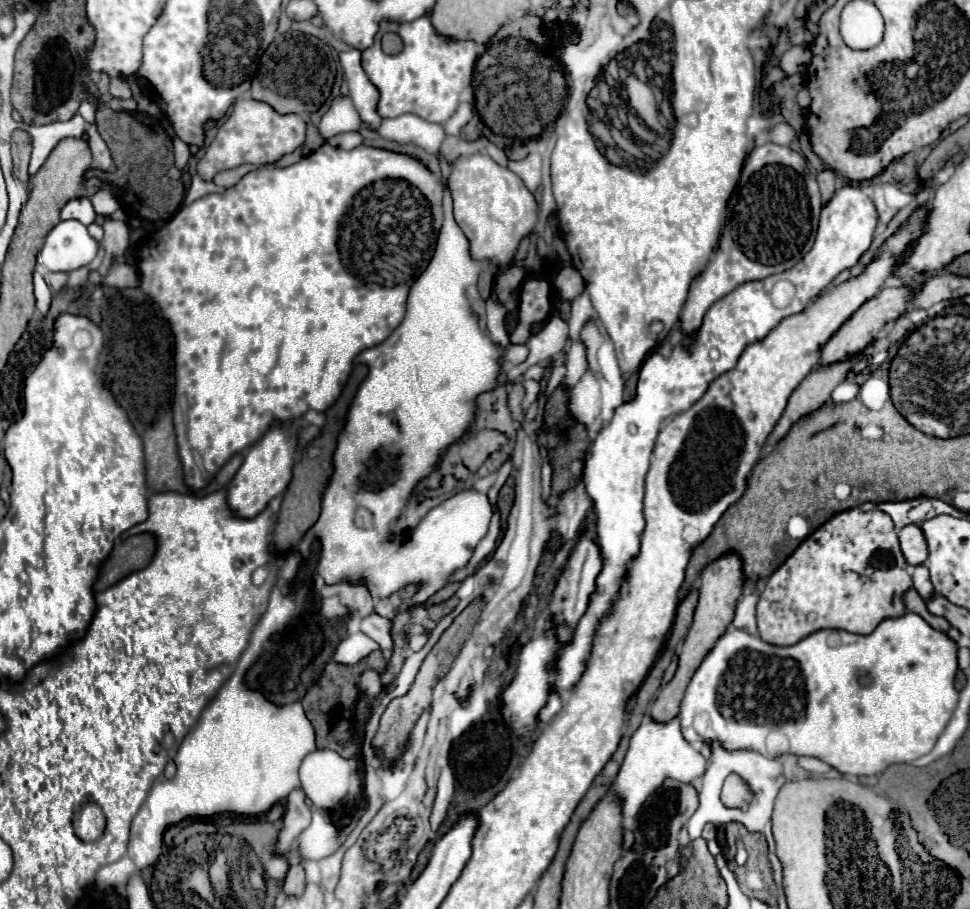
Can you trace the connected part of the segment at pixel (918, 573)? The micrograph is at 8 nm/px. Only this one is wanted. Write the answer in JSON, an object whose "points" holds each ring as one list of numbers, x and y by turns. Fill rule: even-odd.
{"points":[[924,564,916,566,912,578,914,578,914,588,918,590,918,594,920,594,924,600,928,600,928,598,934,594,934,588,932,588,932,582,930,582,930,572,928,572,928,568,926,568]]}

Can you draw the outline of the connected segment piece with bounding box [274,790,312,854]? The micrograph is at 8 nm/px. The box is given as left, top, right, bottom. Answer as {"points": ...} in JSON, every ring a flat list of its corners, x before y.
{"points":[[300,790,290,792,286,802,286,814,284,814,284,828,280,830,276,854,286,854,294,842,294,838,312,822,312,810,306,804,306,796]]}

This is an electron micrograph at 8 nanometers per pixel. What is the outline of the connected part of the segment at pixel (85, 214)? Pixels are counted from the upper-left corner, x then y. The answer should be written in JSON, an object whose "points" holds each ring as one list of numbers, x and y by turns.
{"points":[[76,198,70,200,64,208,62,208,62,220,78,220,84,226,92,224,96,218,96,212,92,208,92,202,88,198]]}

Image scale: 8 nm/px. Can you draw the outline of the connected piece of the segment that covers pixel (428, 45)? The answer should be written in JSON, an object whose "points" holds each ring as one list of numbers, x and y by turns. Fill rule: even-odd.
{"points":[[426,16,414,22,382,24,374,44,362,52,362,68,372,84,380,90,378,114,382,118,396,118,402,114,416,114,428,122,446,122,458,108,460,92,470,86,474,64,480,56,480,48,466,40,444,40,438,36],[386,32,396,32,404,40,404,48,396,56,388,56,380,48,380,38]]}

